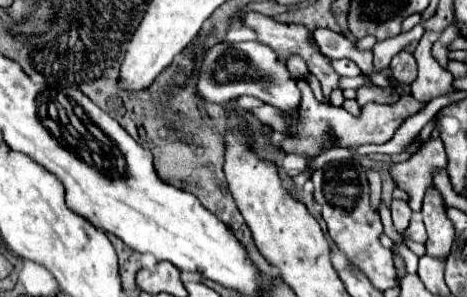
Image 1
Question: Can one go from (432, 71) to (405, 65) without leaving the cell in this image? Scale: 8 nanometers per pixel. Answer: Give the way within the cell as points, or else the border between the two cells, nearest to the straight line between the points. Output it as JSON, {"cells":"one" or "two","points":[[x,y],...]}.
{"cells":"two","points":[[409,85],[412,82],[414,82],[414,80],[416,80],[417,78],[417,62],[413,54]]}

